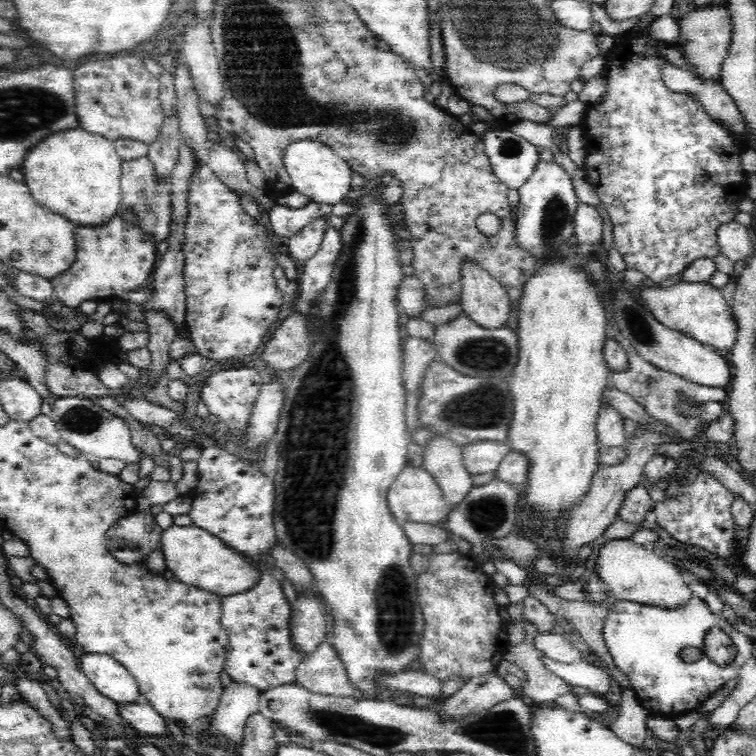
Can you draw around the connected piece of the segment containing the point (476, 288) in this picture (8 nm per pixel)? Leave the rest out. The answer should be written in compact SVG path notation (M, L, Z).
M476 264L463 265L462 310L481 329L508 328L511 305L506 291L504 286Z

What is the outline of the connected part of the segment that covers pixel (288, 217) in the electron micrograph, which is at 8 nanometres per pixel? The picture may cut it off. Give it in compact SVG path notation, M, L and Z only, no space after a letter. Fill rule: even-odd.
M311 201L301 208L290 208L275 204L269 211L272 232L276 236L294 236L308 223L317 218L326 218L333 214L332 205L321 205Z

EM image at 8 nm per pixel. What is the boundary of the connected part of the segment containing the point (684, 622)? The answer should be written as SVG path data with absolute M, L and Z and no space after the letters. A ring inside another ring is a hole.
M692 597L681 607L658 607L632 601L614 602L606 615L603 626L603 637L608 652L612 655L615 665L628 677L632 690L636 693L638 701L646 708L650 715L664 716L673 719L681 712L694 710L704 701L707 701L715 692L718 692L729 680L739 676L740 668L752 654L752 639L737 631L721 614L710 611L704 599ZM712 628L722 628L732 638L736 647L736 658L730 664L720 666L708 655L702 653L700 660L685 662L680 657L680 651L686 646L694 646L703 650L705 634Z

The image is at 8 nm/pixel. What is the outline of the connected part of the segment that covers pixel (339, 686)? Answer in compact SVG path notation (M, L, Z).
M327 640L303 658L295 674L295 683L314 693L362 698L350 684L340 657Z

